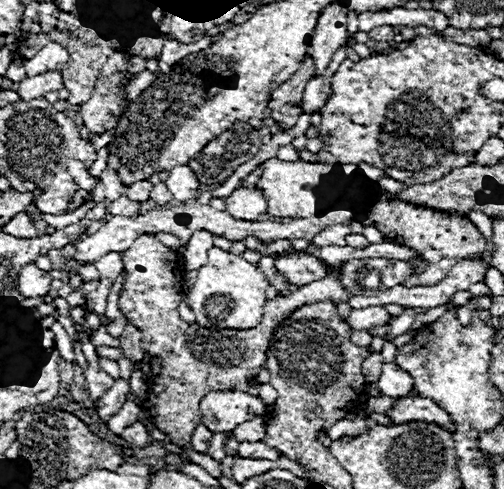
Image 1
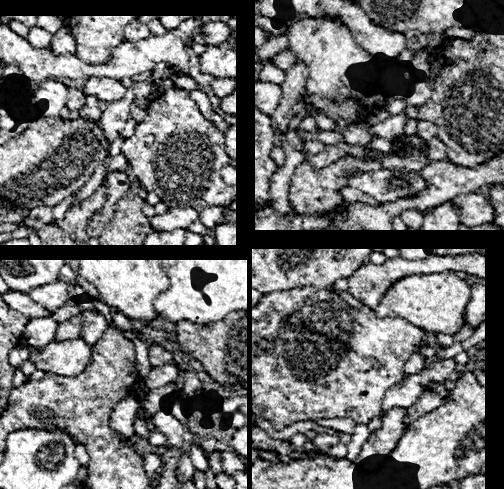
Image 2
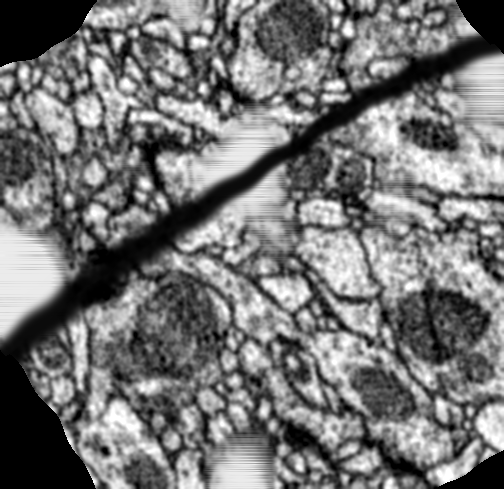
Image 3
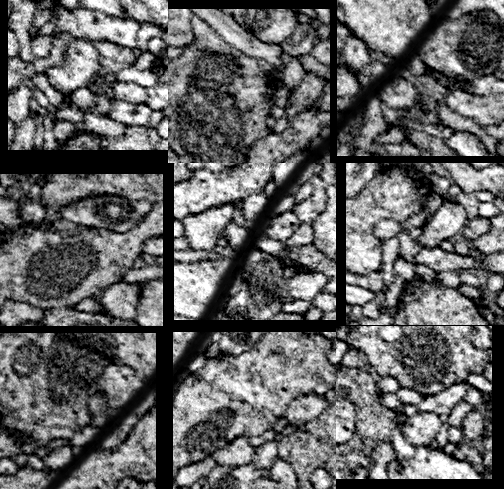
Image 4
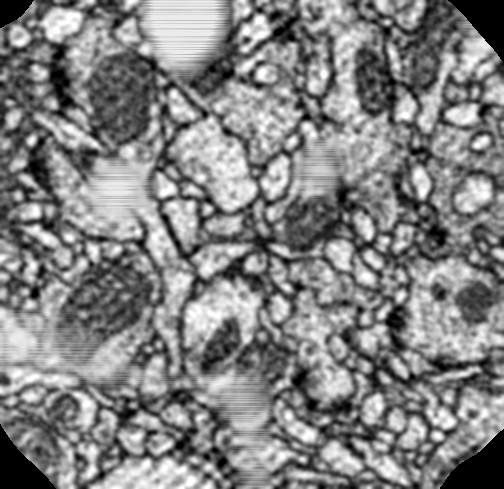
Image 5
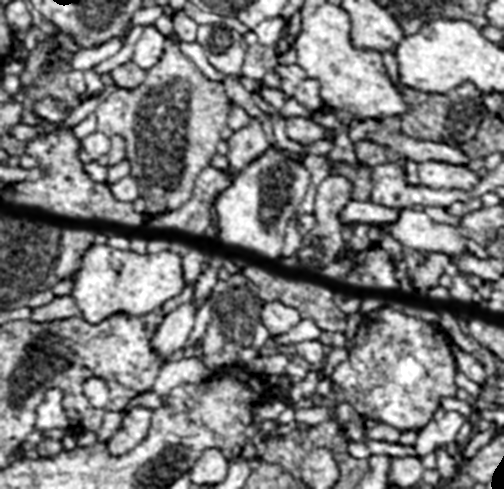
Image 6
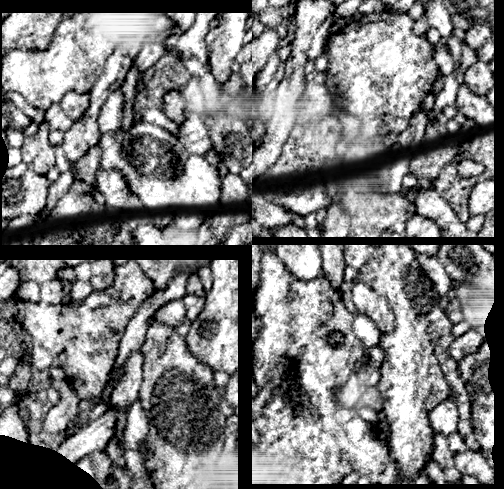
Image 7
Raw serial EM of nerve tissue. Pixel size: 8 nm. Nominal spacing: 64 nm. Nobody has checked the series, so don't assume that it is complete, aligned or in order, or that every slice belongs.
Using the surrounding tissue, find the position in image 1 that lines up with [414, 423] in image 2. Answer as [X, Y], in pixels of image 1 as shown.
[297, 67]

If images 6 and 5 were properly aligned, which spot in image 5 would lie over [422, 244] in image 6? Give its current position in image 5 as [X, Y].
[344, 441]

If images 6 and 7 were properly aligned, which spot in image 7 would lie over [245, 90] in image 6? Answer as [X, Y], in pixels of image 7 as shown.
[64, 173]

